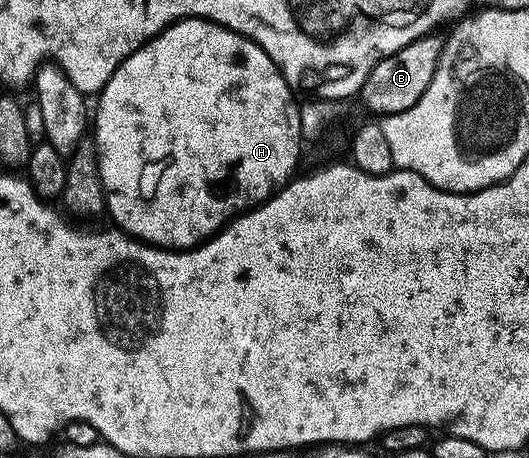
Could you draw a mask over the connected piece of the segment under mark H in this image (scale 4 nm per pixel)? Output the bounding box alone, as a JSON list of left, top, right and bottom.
[94,18,300,250]

